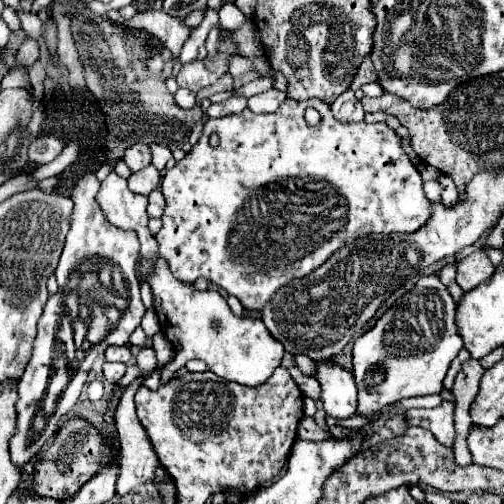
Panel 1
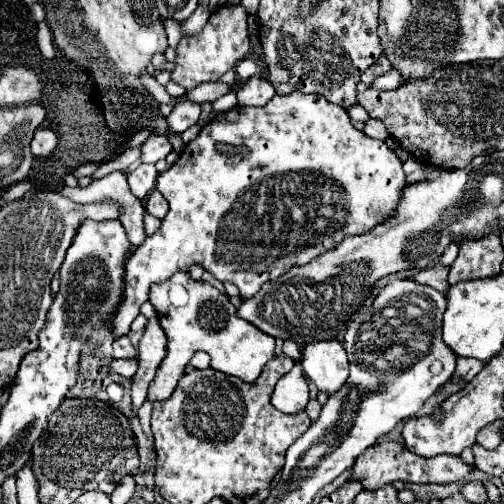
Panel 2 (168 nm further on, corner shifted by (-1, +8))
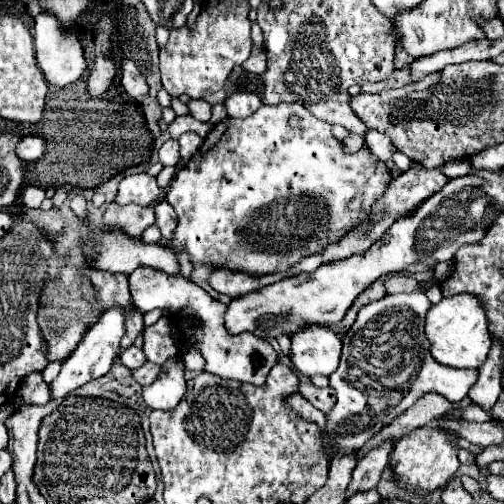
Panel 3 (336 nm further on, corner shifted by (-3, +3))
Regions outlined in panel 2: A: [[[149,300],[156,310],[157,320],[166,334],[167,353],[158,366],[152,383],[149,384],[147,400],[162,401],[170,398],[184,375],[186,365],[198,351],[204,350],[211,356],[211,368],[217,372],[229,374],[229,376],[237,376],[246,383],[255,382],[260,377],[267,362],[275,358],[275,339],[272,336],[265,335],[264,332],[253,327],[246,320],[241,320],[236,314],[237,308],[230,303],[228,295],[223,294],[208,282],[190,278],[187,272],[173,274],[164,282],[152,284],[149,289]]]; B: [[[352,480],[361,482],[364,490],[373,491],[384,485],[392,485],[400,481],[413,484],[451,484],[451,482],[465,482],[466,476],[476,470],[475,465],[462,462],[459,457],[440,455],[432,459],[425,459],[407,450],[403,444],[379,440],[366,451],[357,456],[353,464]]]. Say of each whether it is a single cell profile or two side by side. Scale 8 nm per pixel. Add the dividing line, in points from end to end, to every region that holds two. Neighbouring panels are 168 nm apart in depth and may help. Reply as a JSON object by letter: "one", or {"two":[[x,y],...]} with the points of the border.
{"A":"one","B":"one"}

